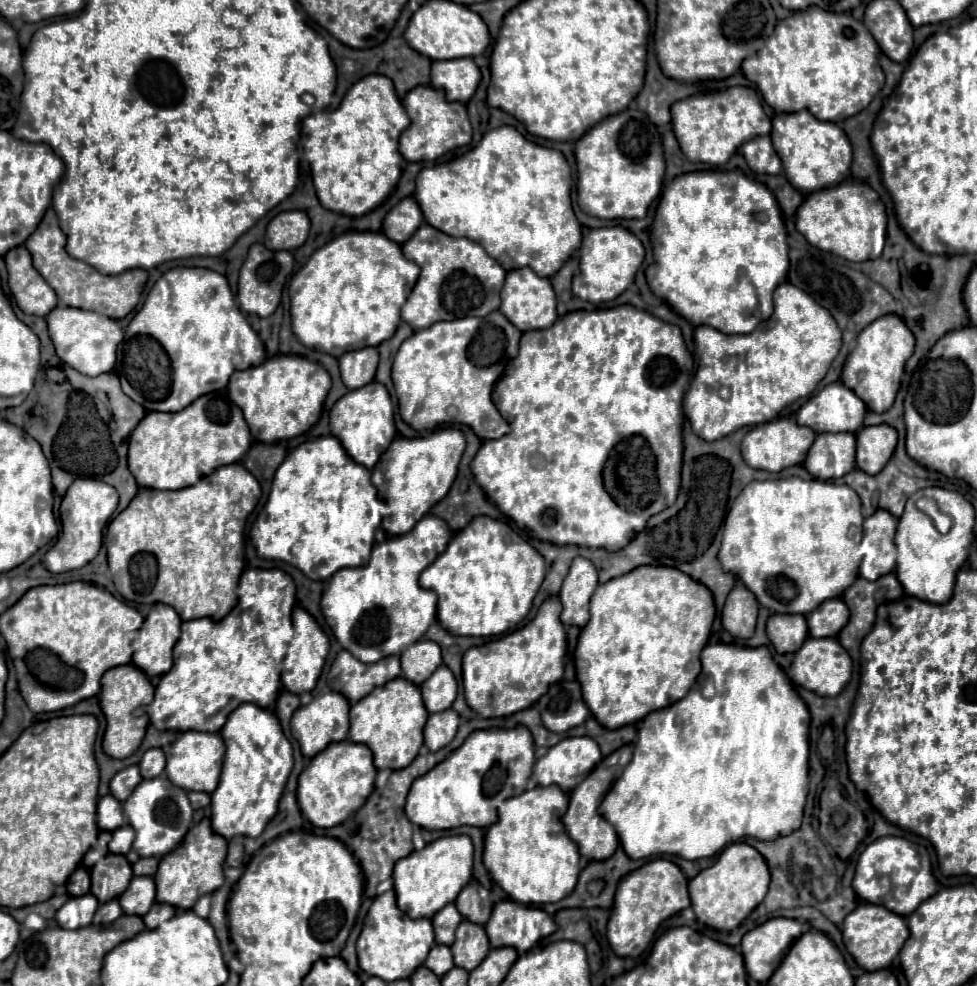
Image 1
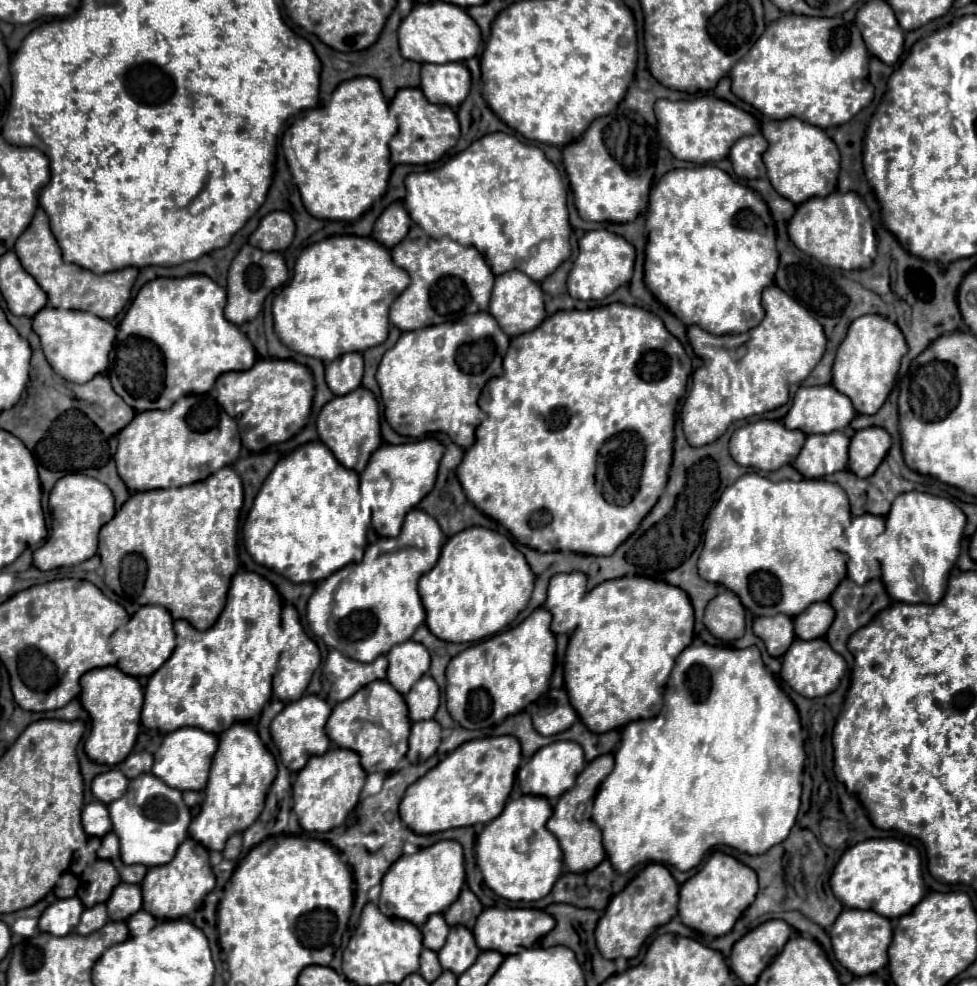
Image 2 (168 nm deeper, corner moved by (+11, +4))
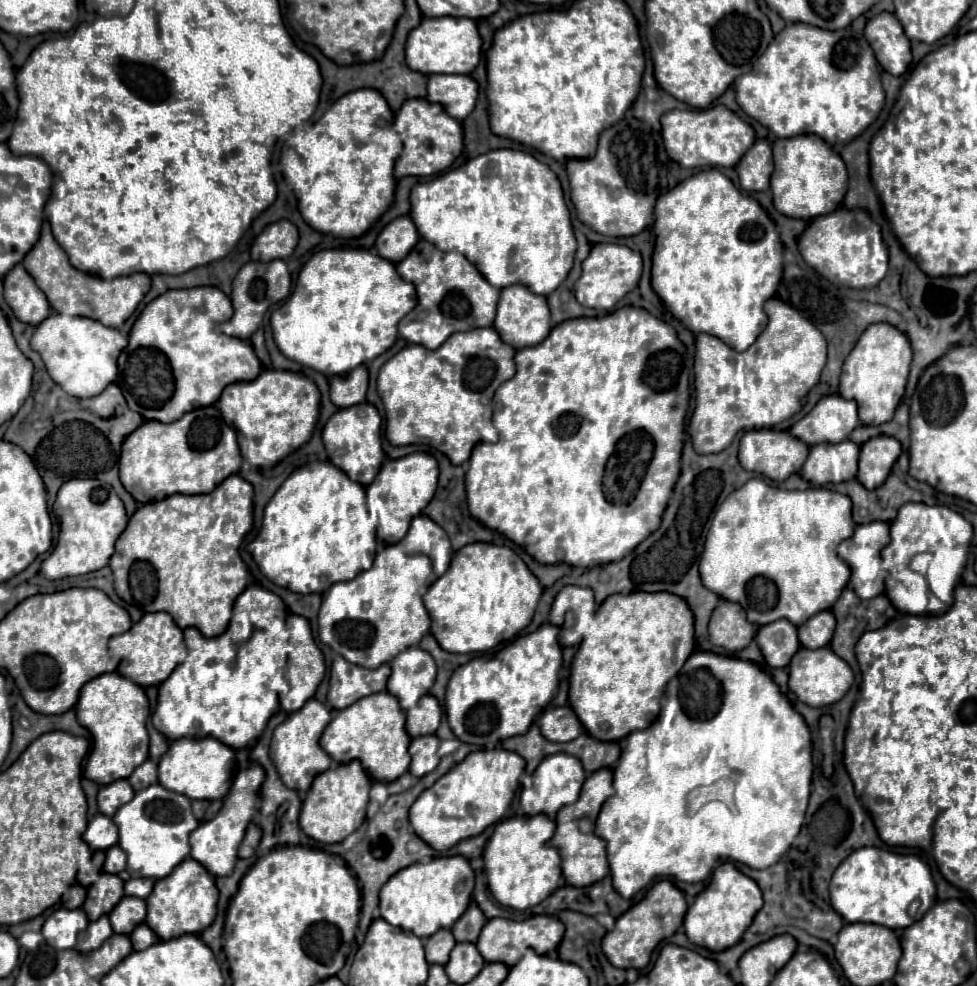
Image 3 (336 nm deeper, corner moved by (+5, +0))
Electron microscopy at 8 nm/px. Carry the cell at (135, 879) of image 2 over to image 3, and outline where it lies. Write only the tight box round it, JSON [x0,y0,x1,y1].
[124,878,154,900]

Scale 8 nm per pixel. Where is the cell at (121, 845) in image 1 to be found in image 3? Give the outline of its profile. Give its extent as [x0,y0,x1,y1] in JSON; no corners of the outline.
[104,846,126,874]

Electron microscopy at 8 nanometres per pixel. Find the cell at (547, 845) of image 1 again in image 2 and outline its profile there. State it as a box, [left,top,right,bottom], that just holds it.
[476,794,562,902]

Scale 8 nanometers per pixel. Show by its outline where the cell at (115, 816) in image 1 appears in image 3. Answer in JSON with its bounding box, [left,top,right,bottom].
[84,814,118,850]

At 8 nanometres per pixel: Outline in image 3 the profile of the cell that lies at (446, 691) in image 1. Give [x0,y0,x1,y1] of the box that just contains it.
[406,694,442,738]

